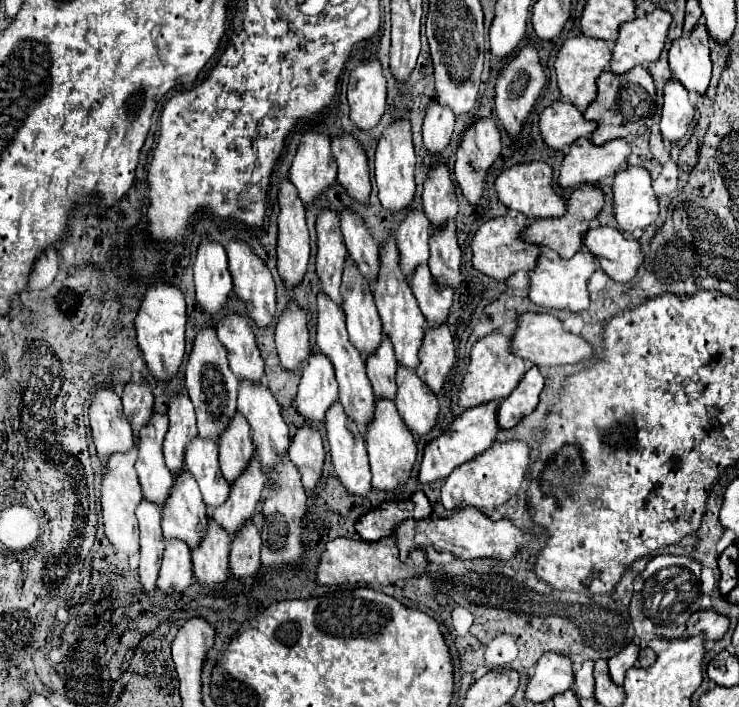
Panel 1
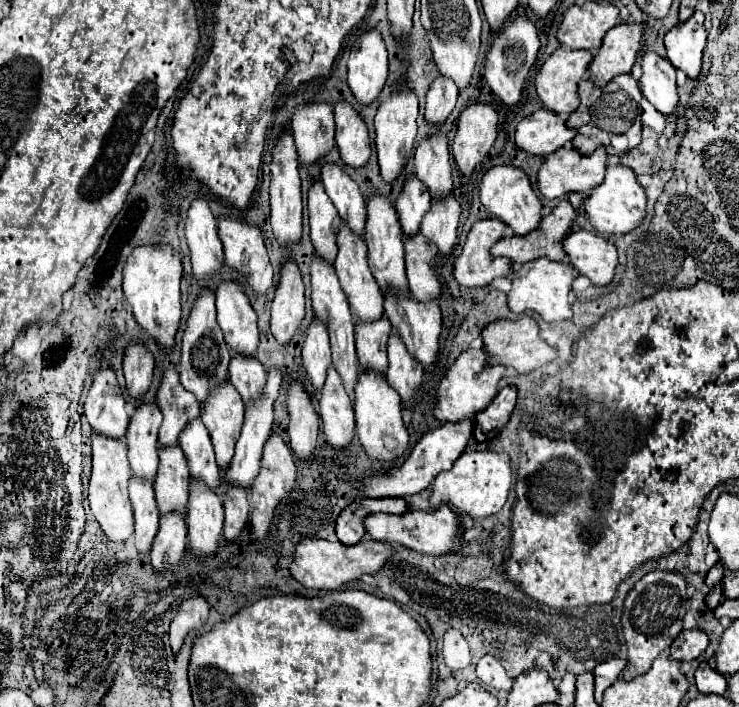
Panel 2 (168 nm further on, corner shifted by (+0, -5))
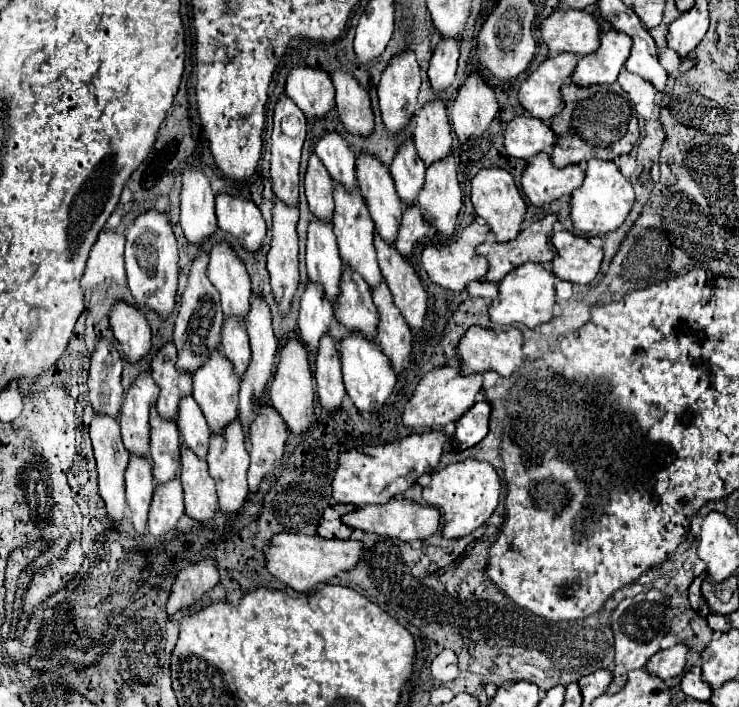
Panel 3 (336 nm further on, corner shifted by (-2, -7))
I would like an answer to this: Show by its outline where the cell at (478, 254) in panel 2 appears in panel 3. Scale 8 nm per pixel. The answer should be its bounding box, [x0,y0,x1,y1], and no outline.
[421,222,489,290]

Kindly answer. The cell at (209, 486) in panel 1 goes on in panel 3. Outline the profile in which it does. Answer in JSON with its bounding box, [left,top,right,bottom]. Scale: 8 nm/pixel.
[175,396,211,458]

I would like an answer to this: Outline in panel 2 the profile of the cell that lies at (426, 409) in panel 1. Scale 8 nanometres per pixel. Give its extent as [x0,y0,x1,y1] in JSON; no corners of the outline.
[387,334,423,404]

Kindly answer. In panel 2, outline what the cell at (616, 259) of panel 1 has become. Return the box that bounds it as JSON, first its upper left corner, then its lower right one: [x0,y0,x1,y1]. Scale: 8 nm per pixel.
[563,230,619,286]

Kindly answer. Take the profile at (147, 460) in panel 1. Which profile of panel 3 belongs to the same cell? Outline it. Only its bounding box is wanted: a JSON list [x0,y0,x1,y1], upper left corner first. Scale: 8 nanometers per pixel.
[121,372,159,456]

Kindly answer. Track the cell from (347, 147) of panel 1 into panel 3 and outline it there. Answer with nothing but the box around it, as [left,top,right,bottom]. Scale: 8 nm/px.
[331,70,373,136]

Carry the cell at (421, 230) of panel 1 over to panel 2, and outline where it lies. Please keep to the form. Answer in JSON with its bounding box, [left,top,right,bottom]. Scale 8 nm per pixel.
[395,176,431,238]

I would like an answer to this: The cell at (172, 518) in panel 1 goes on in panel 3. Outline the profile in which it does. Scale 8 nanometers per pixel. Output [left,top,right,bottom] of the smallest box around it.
[151,408,179,482]

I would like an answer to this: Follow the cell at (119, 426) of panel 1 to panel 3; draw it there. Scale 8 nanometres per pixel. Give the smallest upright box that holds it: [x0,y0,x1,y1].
[89,338,123,418]

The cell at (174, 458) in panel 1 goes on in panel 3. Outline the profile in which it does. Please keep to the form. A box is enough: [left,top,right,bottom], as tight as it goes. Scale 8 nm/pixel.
[151,342,191,420]

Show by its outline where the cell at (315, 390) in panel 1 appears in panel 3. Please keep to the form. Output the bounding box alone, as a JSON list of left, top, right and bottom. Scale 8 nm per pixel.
[297,280,333,354]

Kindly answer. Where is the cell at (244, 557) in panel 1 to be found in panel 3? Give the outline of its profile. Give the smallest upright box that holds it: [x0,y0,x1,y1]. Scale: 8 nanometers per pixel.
[207,420,249,510]

